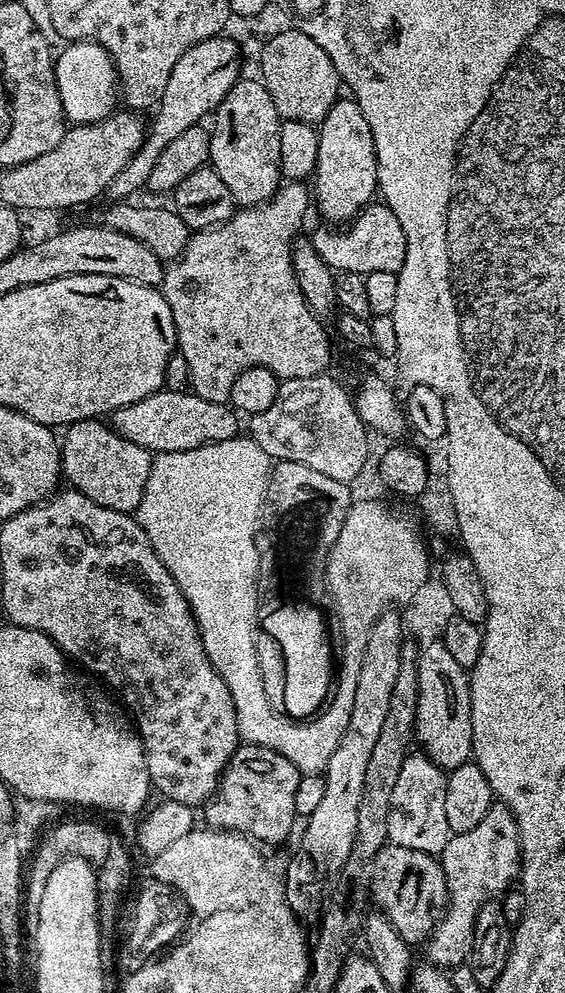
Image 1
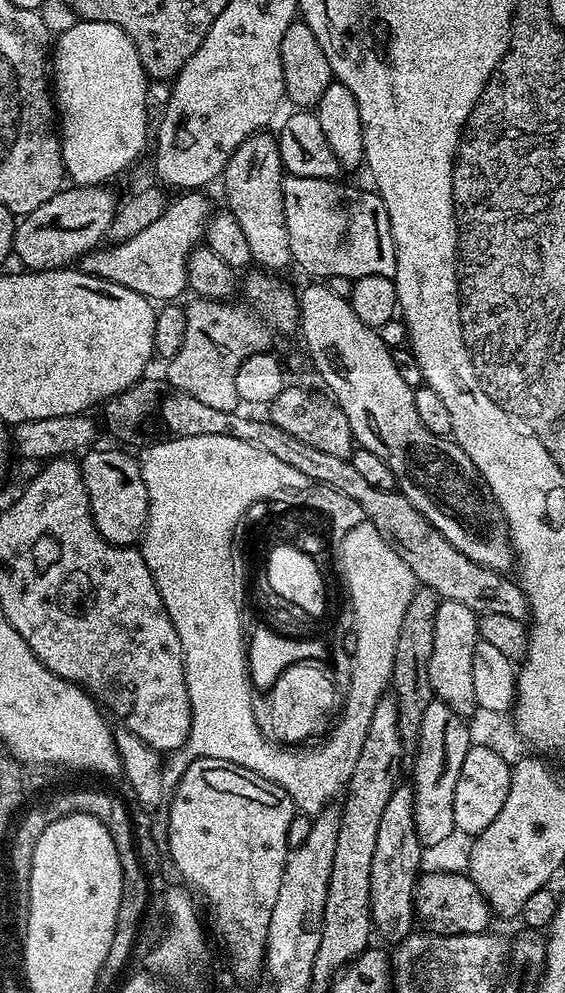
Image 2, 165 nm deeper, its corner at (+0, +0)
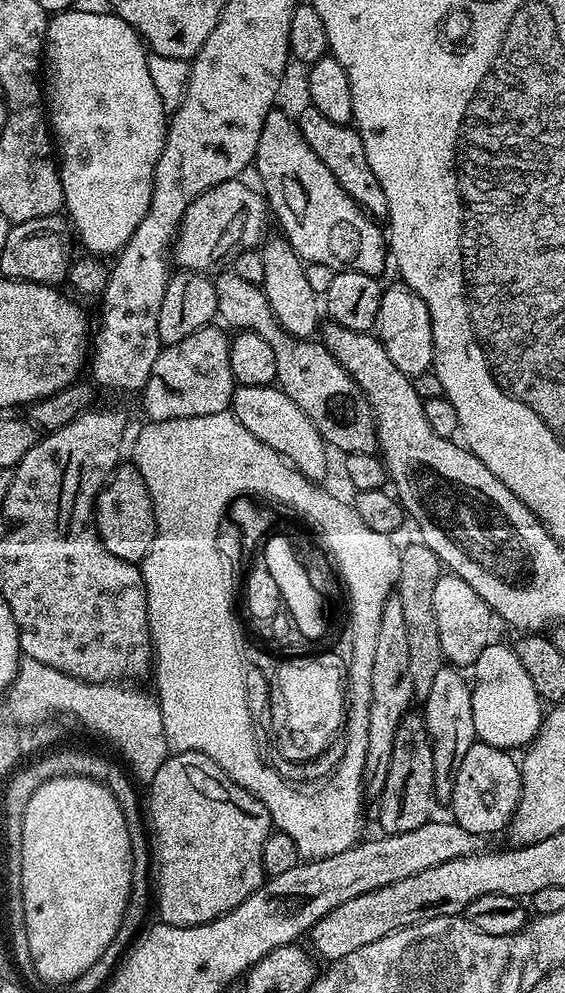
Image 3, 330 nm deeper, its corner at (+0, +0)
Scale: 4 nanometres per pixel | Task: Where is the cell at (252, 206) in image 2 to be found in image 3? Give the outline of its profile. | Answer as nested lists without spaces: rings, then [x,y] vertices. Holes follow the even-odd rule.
[[[283,235],[271,236],[263,241],[259,249],[262,258],[262,287],[266,294],[266,302],[270,302],[274,318],[278,318],[278,326],[282,326],[282,330],[289,336],[297,336],[300,340],[315,337],[322,324],[322,304],[318,295],[310,288],[306,264]]]

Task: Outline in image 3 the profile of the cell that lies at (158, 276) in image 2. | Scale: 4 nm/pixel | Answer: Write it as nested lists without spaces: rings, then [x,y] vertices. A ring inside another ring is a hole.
[[[240,178],[227,180],[190,202],[170,249],[171,259],[177,269],[201,274],[211,273],[211,268],[219,269],[219,264],[224,259],[227,261],[241,250],[255,249],[265,239],[265,197],[257,189],[256,193],[250,185],[243,184],[244,182]]]

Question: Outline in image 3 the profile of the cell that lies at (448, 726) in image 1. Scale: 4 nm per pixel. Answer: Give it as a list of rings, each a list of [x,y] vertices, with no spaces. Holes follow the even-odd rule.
[[[442,574],[434,589],[434,615],[438,620],[438,637],[443,659],[457,669],[471,669],[482,650],[486,650],[493,639],[494,613],[488,603],[480,597],[478,590],[474,590],[474,586],[470,586],[470,582],[451,574]]]

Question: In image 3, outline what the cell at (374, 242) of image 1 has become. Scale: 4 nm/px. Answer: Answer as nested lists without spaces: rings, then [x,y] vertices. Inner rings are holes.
[[[273,110],[262,122],[254,172],[264,183],[267,207],[280,220],[281,233],[306,264],[322,264],[337,272],[381,275],[388,263],[388,247],[383,229],[368,218],[369,213],[342,190],[338,178],[326,170],[322,158],[310,150],[302,138],[300,125],[286,113]]]

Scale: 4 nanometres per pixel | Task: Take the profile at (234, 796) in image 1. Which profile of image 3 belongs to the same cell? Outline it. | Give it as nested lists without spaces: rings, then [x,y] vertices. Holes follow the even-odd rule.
[[[180,750],[169,755],[168,760],[162,763],[162,768],[155,774],[151,783],[147,785],[148,804],[146,800],[146,816],[150,821],[150,868],[154,873],[154,900],[160,903],[159,919],[170,926],[198,926],[211,920],[216,920],[219,916],[224,916],[230,910],[234,910],[254,890],[258,890],[264,883],[266,877],[262,866],[262,842],[266,842],[269,832],[273,831],[274,825],[266,806],[256,796],[251,796],[246,789],[238,786],[230,779],[225,772],[206,754],[195,750]]]

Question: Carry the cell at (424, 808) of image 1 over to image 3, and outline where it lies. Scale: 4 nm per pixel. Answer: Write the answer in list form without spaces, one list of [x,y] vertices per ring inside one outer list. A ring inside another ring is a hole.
[[[443,666],[435,675],[429,696],[422,701],[424,725],[434,754],[434,796],[437,801],[451,801],[454,782],[458,780],[458,766],[466,758],[466,750],[477,743],[474,730],[472,684],[464,681],[465,673],[452,666]]]

